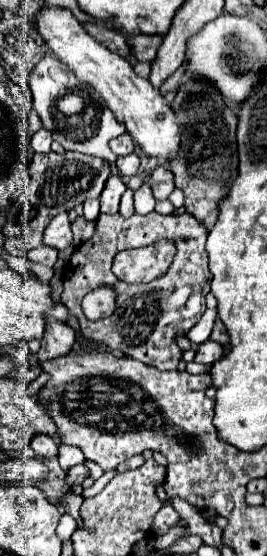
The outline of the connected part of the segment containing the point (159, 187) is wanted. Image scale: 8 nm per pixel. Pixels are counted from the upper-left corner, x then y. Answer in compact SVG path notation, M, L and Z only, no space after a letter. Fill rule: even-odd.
M156 166L152 170L150 184L152 184L152 192L154 192L156 200L166 200L170 196L170 192L176 188L172 172L168 168L164 168L164 166Z

